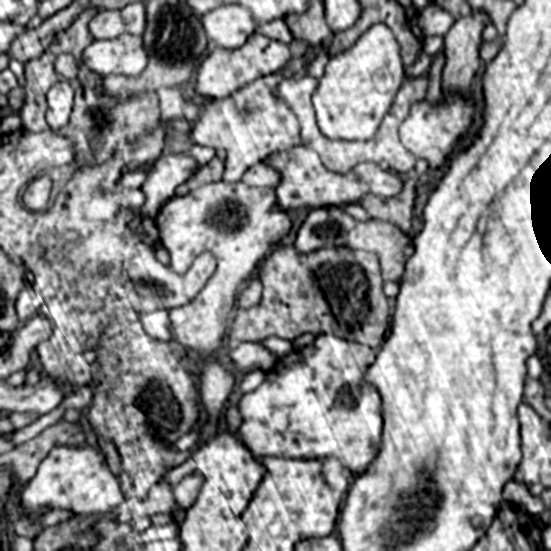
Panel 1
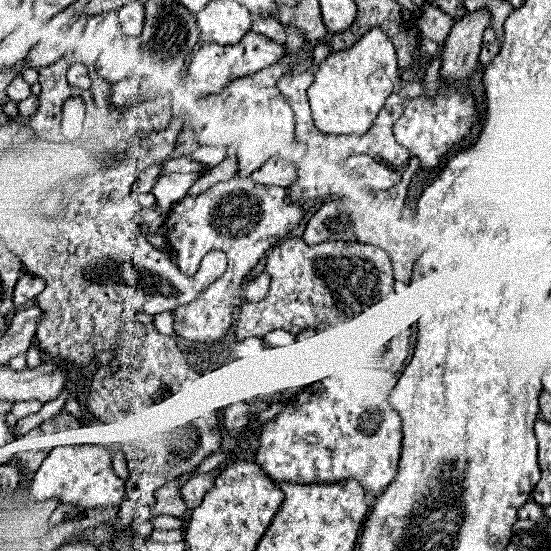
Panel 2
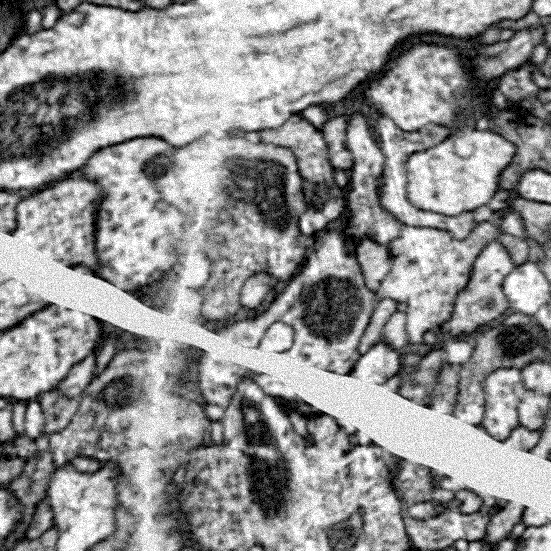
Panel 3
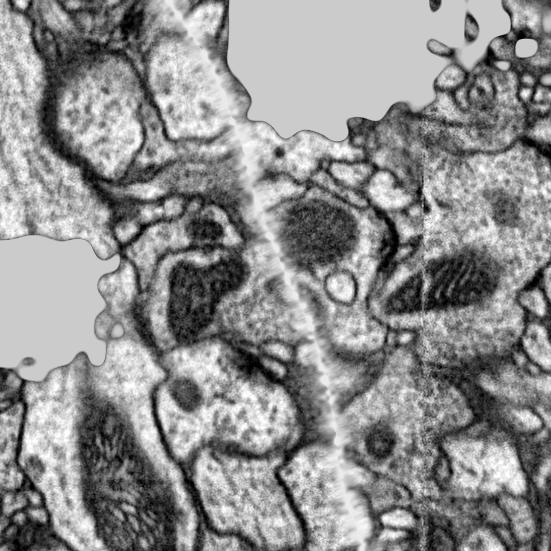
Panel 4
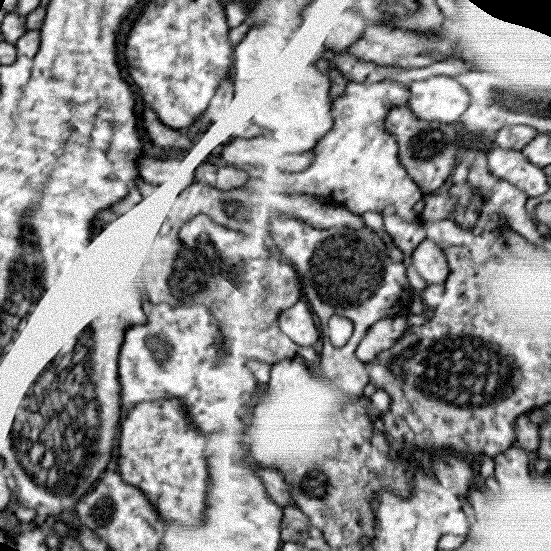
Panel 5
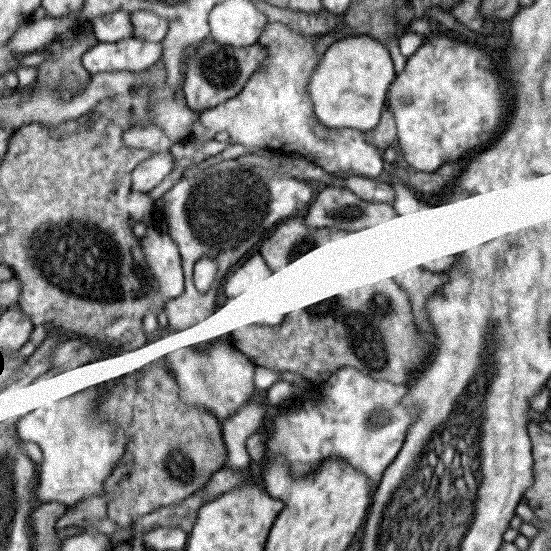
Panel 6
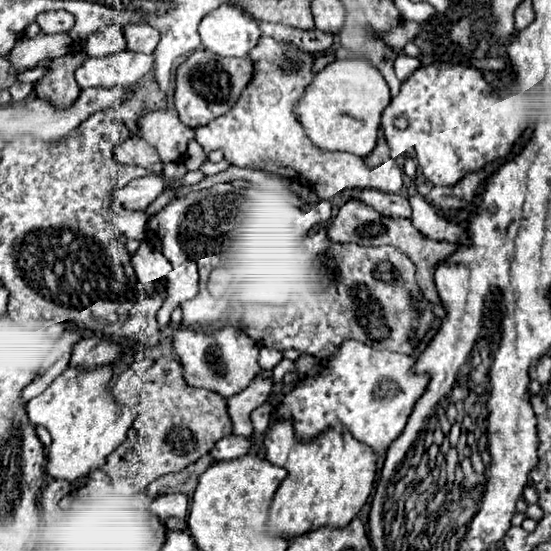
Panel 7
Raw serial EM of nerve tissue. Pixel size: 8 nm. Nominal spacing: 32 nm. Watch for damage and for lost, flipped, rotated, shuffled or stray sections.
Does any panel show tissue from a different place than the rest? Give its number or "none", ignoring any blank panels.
none

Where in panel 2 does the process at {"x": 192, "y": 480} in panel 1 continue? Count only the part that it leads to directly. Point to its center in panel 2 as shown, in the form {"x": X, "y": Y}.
{"x": 198, "y": 487}

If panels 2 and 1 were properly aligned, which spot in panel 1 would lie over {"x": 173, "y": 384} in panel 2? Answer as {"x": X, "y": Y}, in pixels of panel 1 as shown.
{"x": 164, "y": 385}

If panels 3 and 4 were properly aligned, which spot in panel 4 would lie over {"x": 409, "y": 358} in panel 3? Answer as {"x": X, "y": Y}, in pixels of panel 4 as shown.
{"x": 379, "y": 160}

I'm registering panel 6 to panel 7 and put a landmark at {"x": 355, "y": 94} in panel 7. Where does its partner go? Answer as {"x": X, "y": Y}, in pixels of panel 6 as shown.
{"x": 361, "y": 71}

